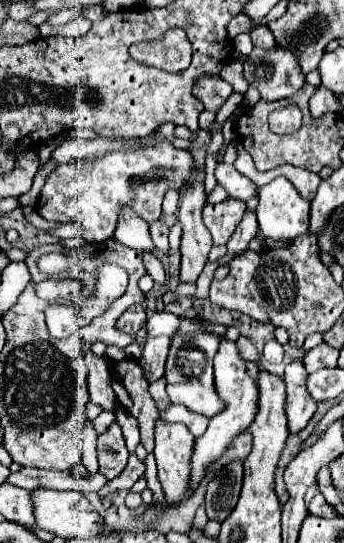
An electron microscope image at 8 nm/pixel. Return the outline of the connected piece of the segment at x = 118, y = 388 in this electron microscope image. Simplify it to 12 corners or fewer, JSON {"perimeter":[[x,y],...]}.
{"perimeter":[[138,361],[112,367],[120,405],[138,419],[146,451],[154,449],[156,405]]}

